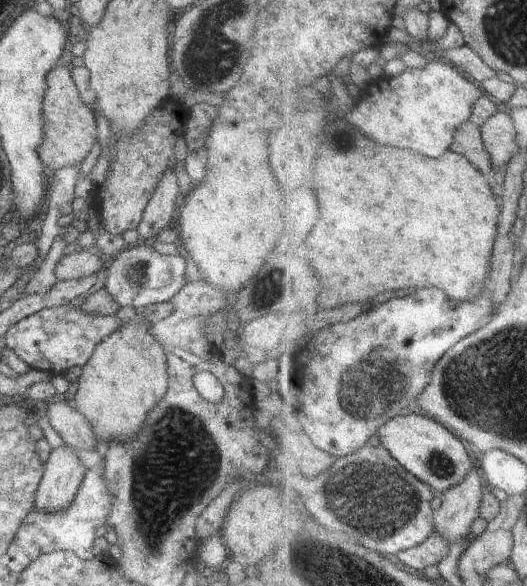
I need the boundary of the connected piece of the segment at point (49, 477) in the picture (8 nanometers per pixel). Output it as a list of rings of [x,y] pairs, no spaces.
[[[70,446],[52,449],[43,465],[44,474],[35,494],[35,508],[64,512],[76,498],[86,468]]]

